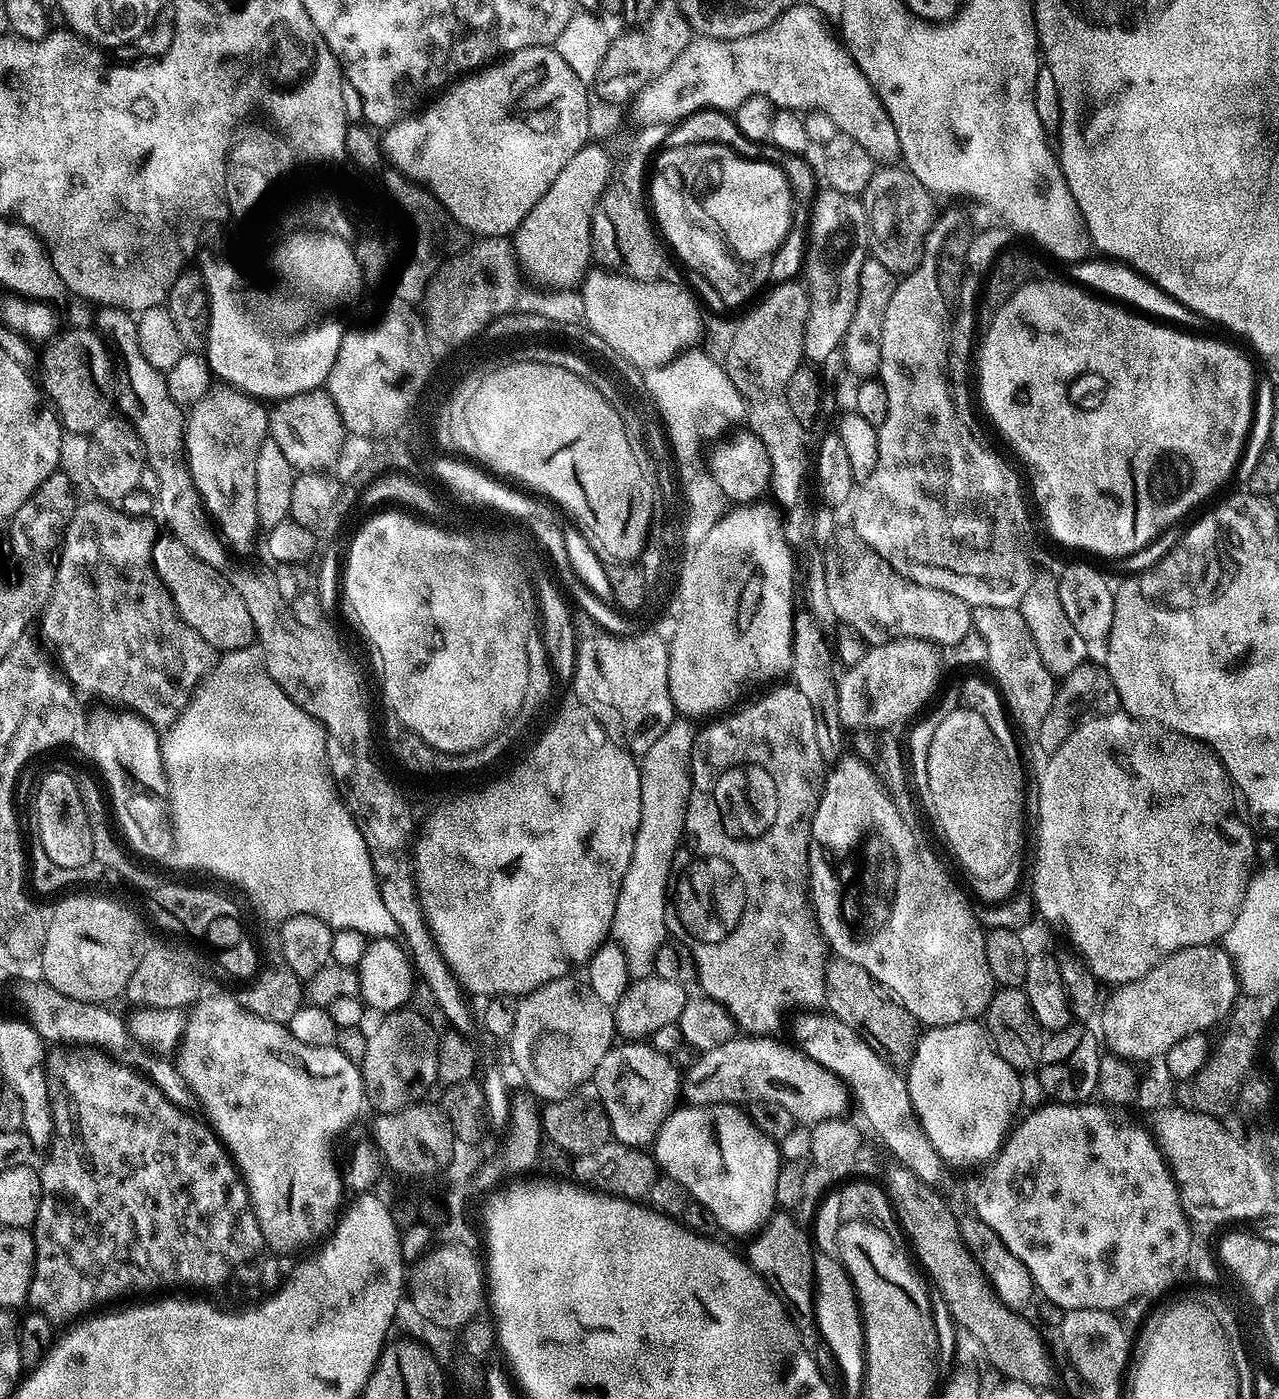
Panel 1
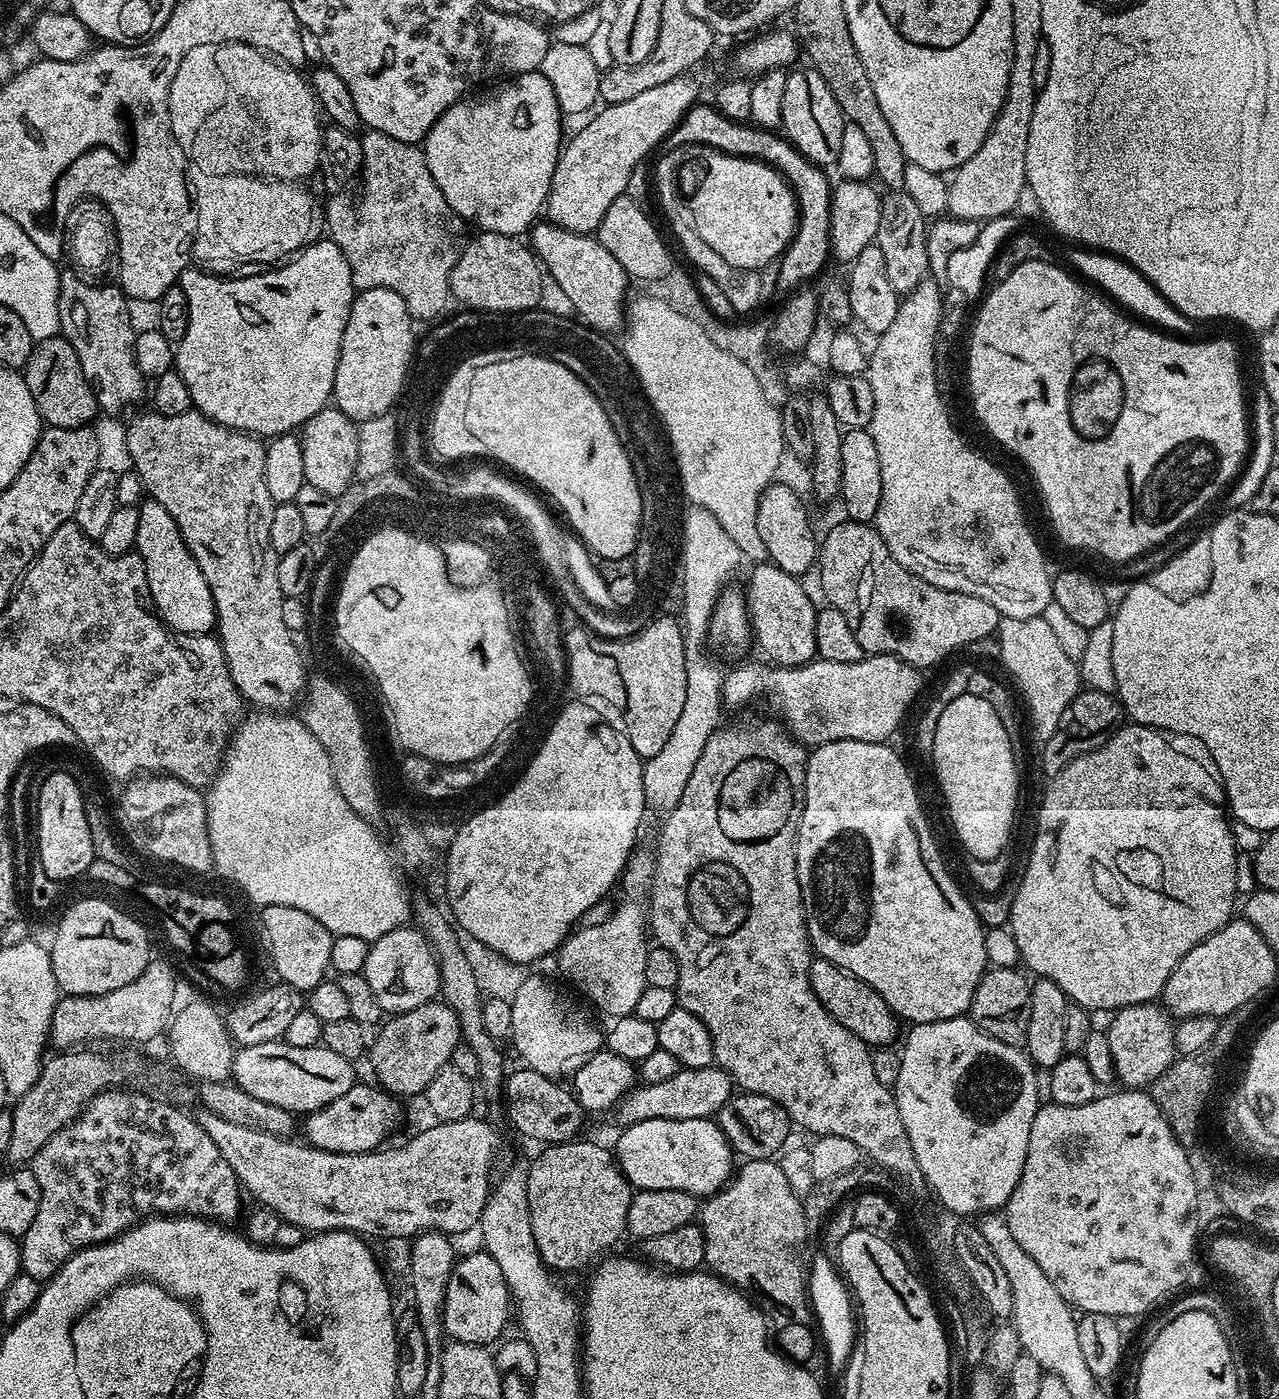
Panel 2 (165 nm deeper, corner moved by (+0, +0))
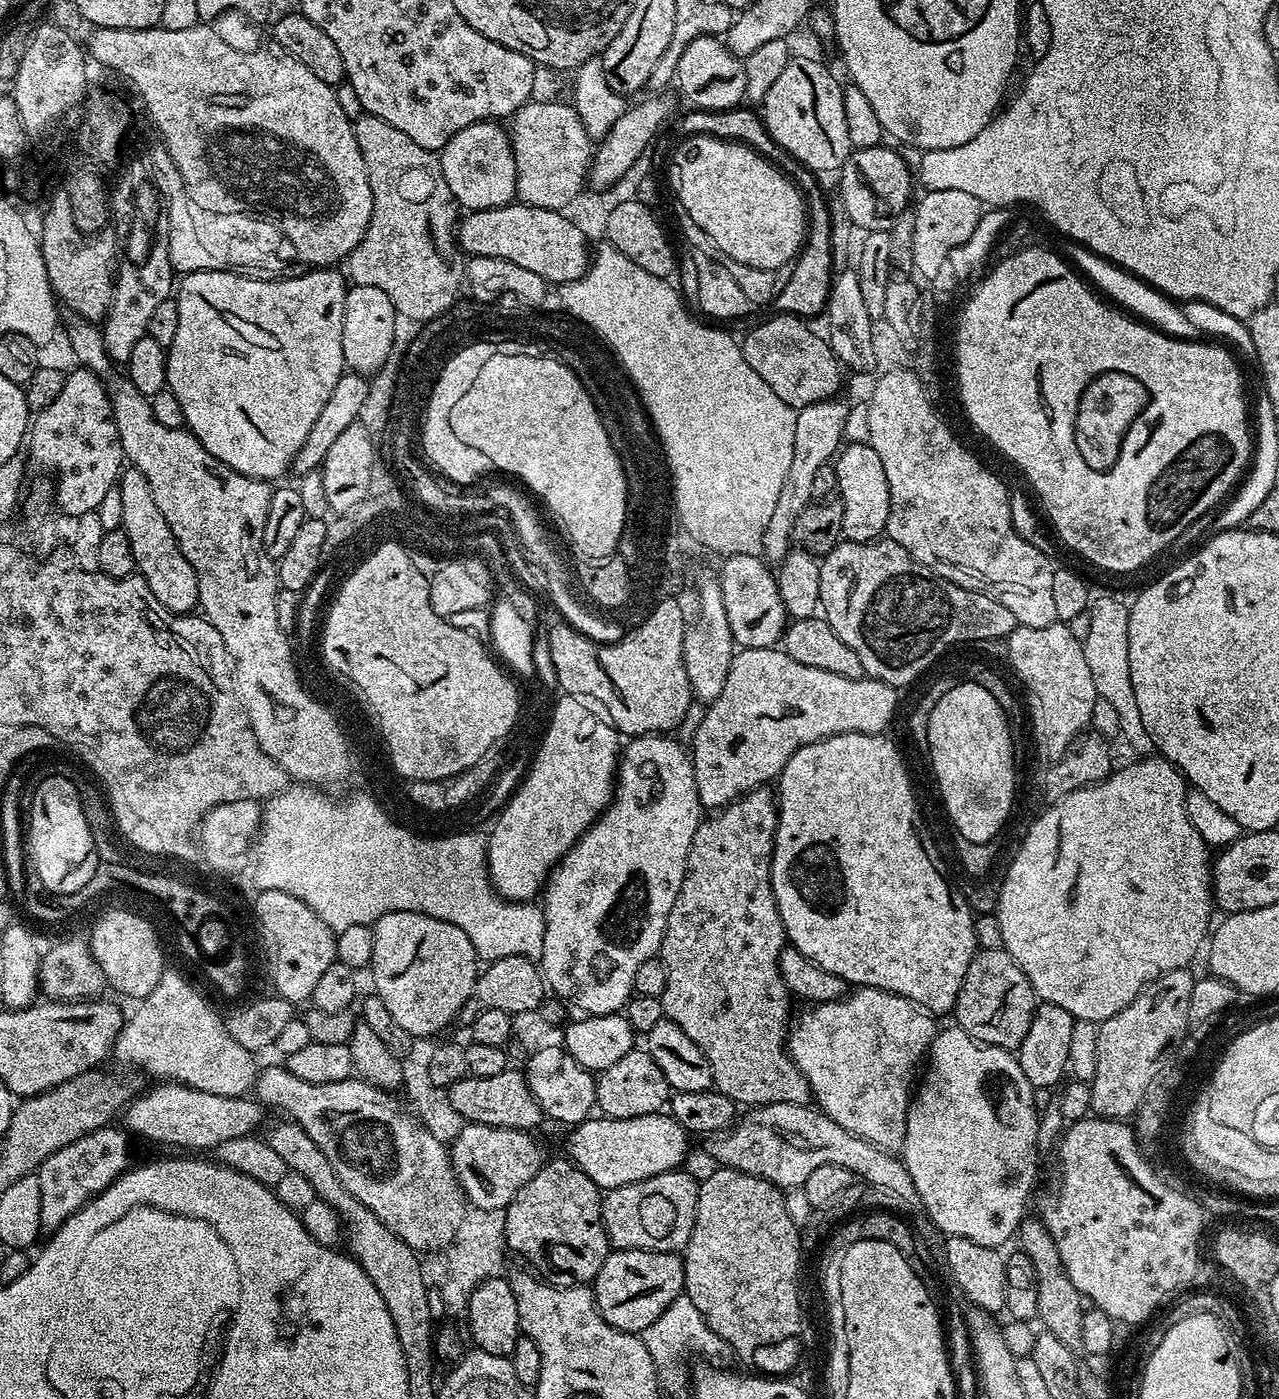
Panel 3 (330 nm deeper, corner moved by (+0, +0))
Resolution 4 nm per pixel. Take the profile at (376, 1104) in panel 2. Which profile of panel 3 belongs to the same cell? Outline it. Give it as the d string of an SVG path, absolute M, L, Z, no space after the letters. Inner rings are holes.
M175 1082L157 1085L149 1092L141 1091L122 1113L123 1127L133 1137L145 1136L156 1144L173 1144L176 1148L214 1150L222 1142L253 1135L257 1131L255 1128L259 1129L265 1123L264 1105L247 1095L206 1094Z

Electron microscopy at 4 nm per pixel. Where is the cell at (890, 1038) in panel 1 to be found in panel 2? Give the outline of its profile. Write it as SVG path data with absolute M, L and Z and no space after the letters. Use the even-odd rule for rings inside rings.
M823 958L813 959L810 966L810 986L822 1002L824 1009L832 1015L850 1034L854 1034L864 1044L873 1049L880 1050L888 1044L896 1035L901 1035L901 1021L898 1019L892 1007L878 994L878 990L871 988L866 982L862 982L854 974L850 974L846 969L839 968L834 962Z

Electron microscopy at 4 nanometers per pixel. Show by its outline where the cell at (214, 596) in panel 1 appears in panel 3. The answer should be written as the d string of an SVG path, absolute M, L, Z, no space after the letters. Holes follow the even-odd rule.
M128 466L121 471L118 487L122 494L122 522L126 538L130 538L130 550L134 550L136 572L150 586L154 598L162 602L162 606L173 614L188 614L199 605L200 591L198 578L194 574L194 566L186 562L166 518L162 518L162 510L154 503L154 494L150 490L150 482L146 482L146 474L137 468Z

